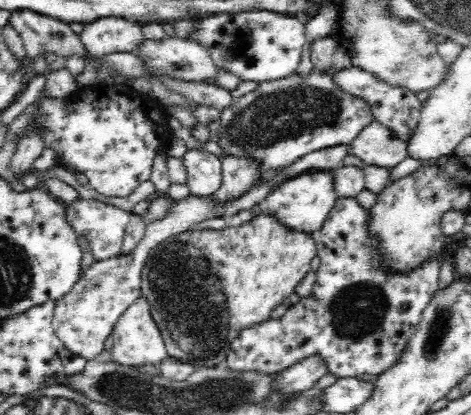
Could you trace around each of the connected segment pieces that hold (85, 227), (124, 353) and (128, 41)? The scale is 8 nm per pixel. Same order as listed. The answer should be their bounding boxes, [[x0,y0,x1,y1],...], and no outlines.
[[66,196,131,260],[109,297,168,368],[79,16,144,57]]

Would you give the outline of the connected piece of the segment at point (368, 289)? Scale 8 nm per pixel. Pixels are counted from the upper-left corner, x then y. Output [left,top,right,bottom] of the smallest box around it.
[226,197,440,378]

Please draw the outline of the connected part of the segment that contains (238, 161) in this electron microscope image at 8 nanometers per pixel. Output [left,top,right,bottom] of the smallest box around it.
[211,156,261,201]

